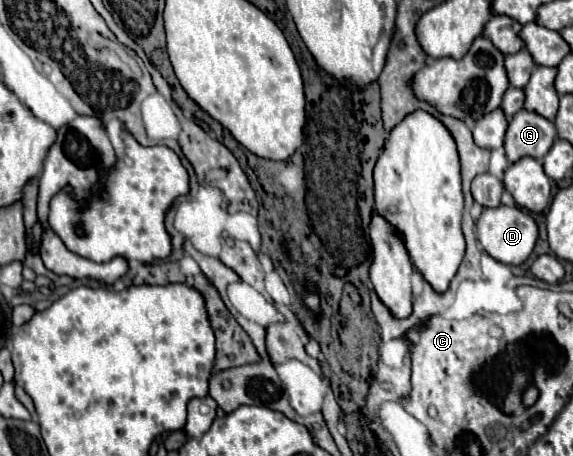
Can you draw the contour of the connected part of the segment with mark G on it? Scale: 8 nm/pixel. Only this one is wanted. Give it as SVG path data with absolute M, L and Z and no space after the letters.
M520 110L514 114L506 130L504 140L506 158L508 162L516 162L524 156L542 160L550 150L554 138L556 138L556 126L550 120L542 118L536 112Z

